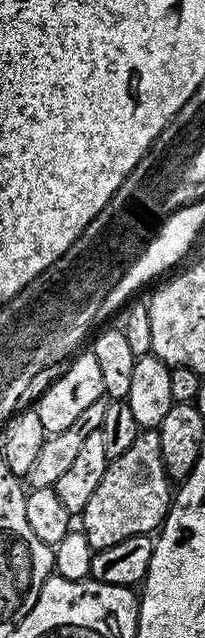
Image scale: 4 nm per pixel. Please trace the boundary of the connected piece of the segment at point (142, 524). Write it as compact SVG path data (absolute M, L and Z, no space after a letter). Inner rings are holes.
M141 429L136 435L134 444L130 444L130 448L122 452L122 456L109 461L106 476L102 476L102 484L98 484L94 496L90 496L90 500L86 503L82 515L82 521L84 521L82 529L86 540L90 540L90 548L95 552L119 544L129 536L142 536L159 531L164 524L164 518L168 515L168 507L171 506L173 497L174 490L162 464L162 440L159 429Z

